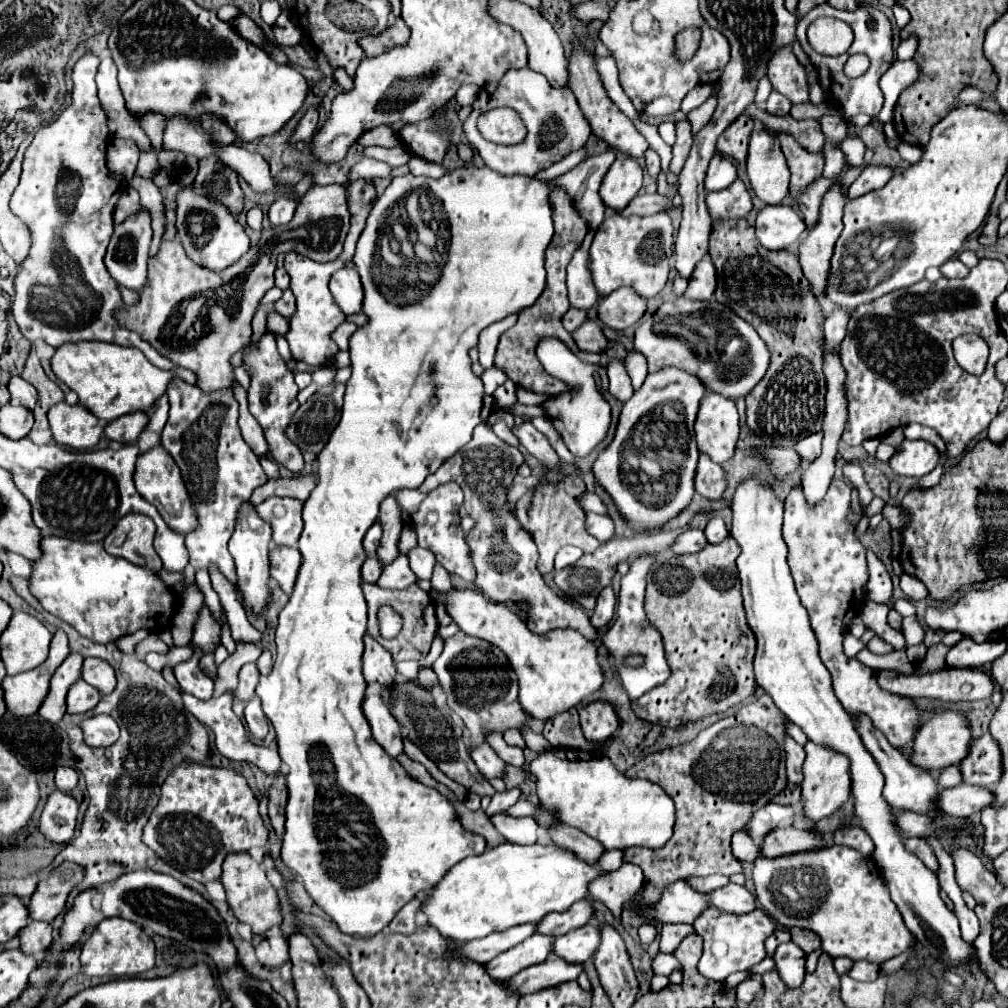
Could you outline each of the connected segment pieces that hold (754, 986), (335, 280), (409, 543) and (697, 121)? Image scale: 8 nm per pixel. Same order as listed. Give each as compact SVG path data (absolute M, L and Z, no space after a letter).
M749 978L749 980L743 980L737 988L735 988L735 996L737 996L737 1002L739 1004L749 1004L755 994L761 992L761 980L759 978Z
M342 268L333 274L329 289L335 303L345 314L355 314L361 310L363 288L355 268Z
M409 524L403 526L403 532L401 532L401 540L399 540L399 548L401 548L401 554L407 554L411 548L417 546L417 536L413 534L413 528Z
M715 83L714 93L712 95L713 97L709 98L701 106L692 110L688 114L688 120L692 125L693 135L696 135L711 119L711 116L713 115L713 112L717 105L717 99L715 96L717 96L719 90L720 90L719 83Z

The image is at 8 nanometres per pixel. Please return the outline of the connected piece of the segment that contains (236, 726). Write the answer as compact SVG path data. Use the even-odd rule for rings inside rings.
M181 692L181 696L183 696L185 708L187 708L189 712L193 712L193 716L195 716L197 720L201 720L205 726L209 726L209 728L215 732L215 744L217 744L217 748L219 748L219 752L221 752L223 756L227 756L227 758L232 761L251 762L251 764L255 764L257 768L261 768L263 772L267 772L269 776L273 776L275 772L281 770L281 758L279 758L276 748L257 746L257 744L253 744L253 742L247 738L243 722L241 722L241 720L235 716L235 712L231 710L231 696L229 696L229 694L223 694L223 696L219 696L219 698L211 700L211 702L197 700L195 696L189 696L189 694L185 694L185 692Z

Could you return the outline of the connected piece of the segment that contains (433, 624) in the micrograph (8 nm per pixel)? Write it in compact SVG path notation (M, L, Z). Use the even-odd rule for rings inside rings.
M363 582L363 594L365 594L365 600L369 604L367 634L373 636L373 640L377 640L379 644L383 644L383 648L391 652L395 662L399 662L399 660L423 660L429 654L431 642L433 642L433 638L437 634L437 628L439 628L437 626L437 616L435 616L435 604L433 604L431 596L425 590L421 590L417 584L411 584L409 588L403 588L403 590L393 590L393 588L381 588L379 584L369 584L369 582ZM383 604L393 606L403 616L403 630L393 640L383 640L379 636L377 610Z

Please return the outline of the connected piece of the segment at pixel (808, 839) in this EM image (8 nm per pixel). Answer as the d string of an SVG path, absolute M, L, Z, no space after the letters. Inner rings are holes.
M785 826L785 828L773 828L769 836L763 838L761 854L765 858L779 858L795 852L805 852L823 846L823 838L817 836L811 828L797 828L797 826Z

